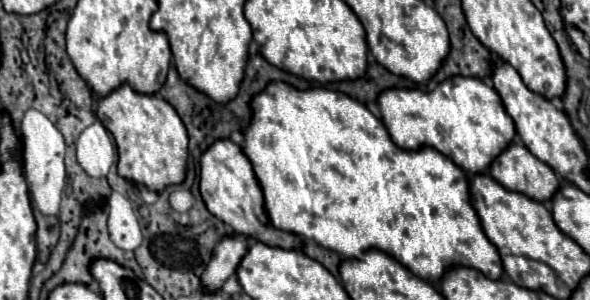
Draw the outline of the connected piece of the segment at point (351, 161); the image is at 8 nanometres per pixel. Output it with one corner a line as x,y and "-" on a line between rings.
272,81
266,85
264,91
260,91
258,95
252,97
250,101
250,109
252,109
252,119
250,125
244,131
244,145
242,151
244,155
250,159
256,179
262,187
264,193
264,211
268,215
270,225
274,225
280,231
288,231
288,233
296,233
304,239
312,239
318,245
332,249
344,257
360,257
364,251
368,249
380,249
384,253
388,253
390,257
394,257
398,263
402,263
404,267
408,267
414,275
422,277
422,279
430,279
430,281
438,281
448,267
452,265
464,265
464,267
474,267
480,273
484,273
490,279
500,279
502,275
502,263
500,263
500,255
496,251
496,247
488,241
488,237
482,231
480,219
470,203
470,193
468,193
468,185
466,185
466,175
460,167
456,167
446,155
438,153
432,147
420,147
416,151
404,151
400,149
388,135
384,123
374,117
360,101
348,97
346,93
338,93
332,89
324,89
324,87
312,87
306,91
300,91
288,83
282,81

